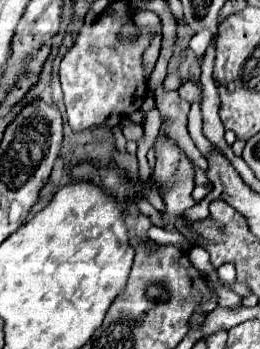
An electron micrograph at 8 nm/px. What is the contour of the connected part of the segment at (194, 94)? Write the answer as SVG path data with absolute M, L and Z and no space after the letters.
M187 80L187 82L183 82L183 84L179 86L177 92L179 92L179 96L181 96L183 100L187 100L189 104L201 102L201 84L199 84L199 82Z

